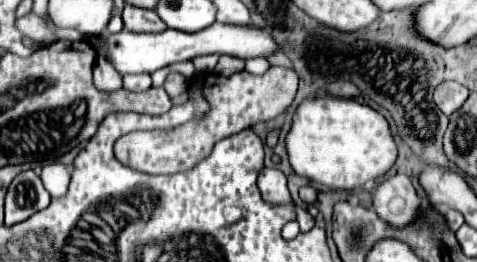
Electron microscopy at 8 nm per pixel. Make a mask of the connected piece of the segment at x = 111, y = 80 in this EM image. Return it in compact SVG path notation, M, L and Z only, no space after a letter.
M99 57L95 61L95 67L93 67L93 81L95 81L95 87L99 91L119 91L123 89L123 81L121 81L121 75L113 69L113 65Z

